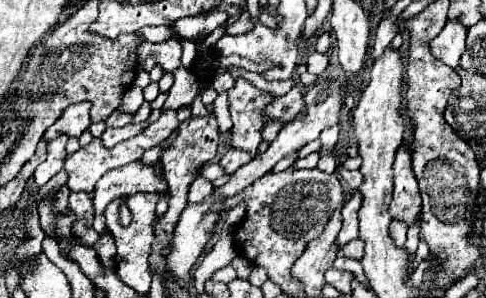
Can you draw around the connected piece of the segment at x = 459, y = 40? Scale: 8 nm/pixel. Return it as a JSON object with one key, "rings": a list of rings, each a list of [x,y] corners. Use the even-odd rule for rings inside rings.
{"rings":[[[449,20],[441,30],[441,34],[431,40],[431,54],[437,60],[445,62],[447,66],[457,68],[465,52],[465,36],[467,36],[467,28],[463,28],[463,24],[455,20]]]}

